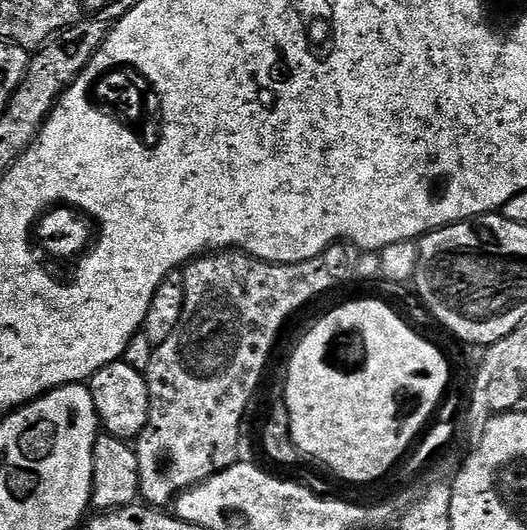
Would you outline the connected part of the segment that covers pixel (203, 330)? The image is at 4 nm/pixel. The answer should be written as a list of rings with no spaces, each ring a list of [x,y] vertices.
[[[344,241],[327,247],[323,255],[301,263],[266,263],[235,249],[205,253],[182,271],[184,312],[182,321],[162,345],[154,348],[146,372],[150,409],[148,423],[134,440],[140,474],[140,495],[148,505],[168,505],[187,487],[198,485],[218,471],[237,462],[240,451],[240,426],[248,402],[264,375],[268,354],[276,343],[280,326],[299,307],[351,280],[360,251]]]

